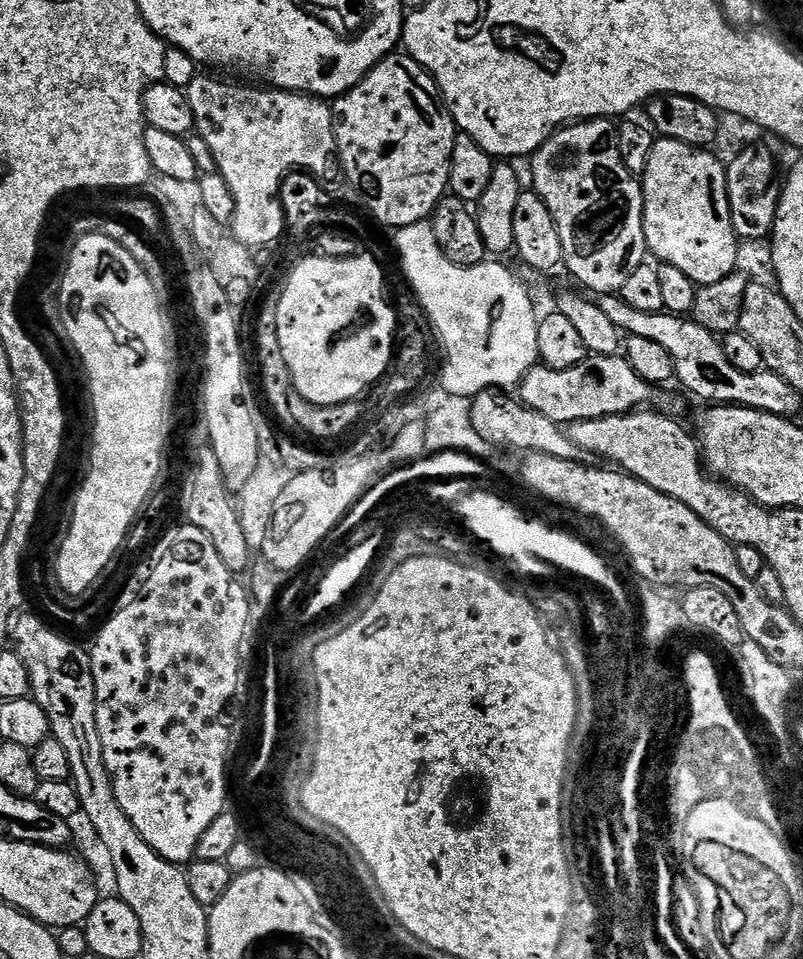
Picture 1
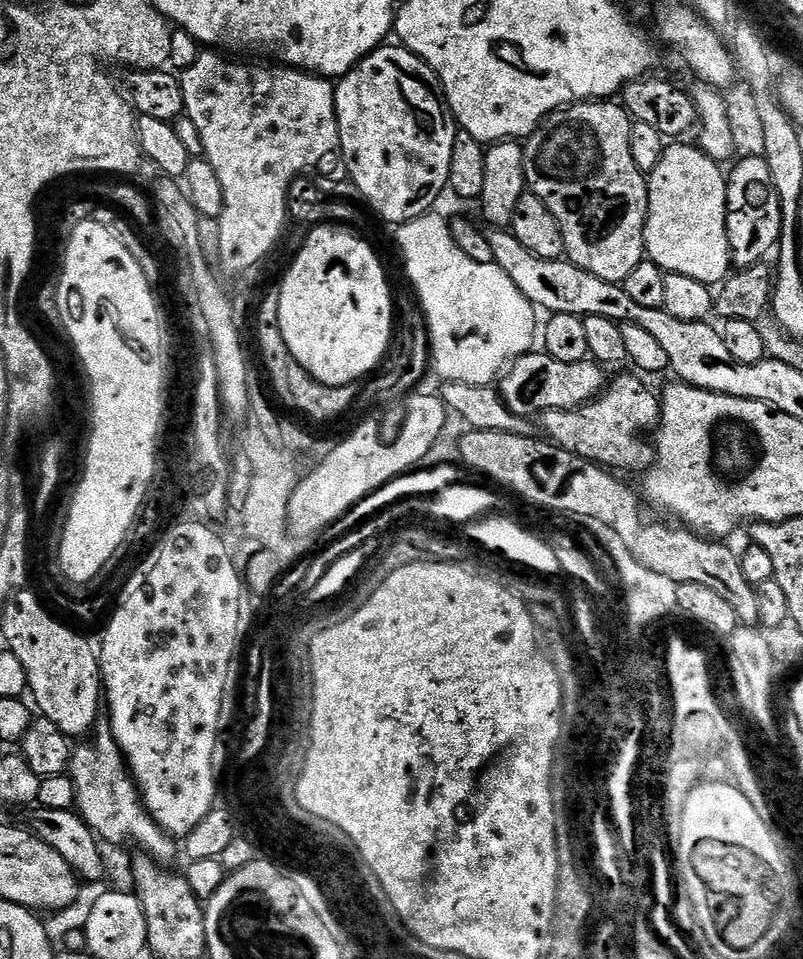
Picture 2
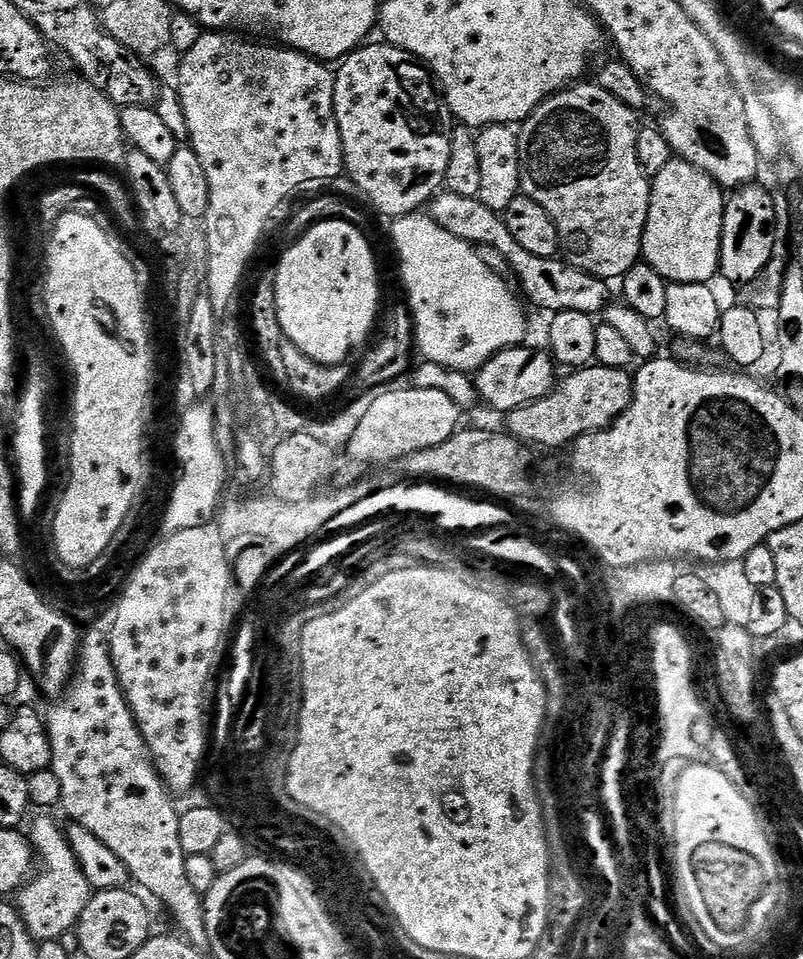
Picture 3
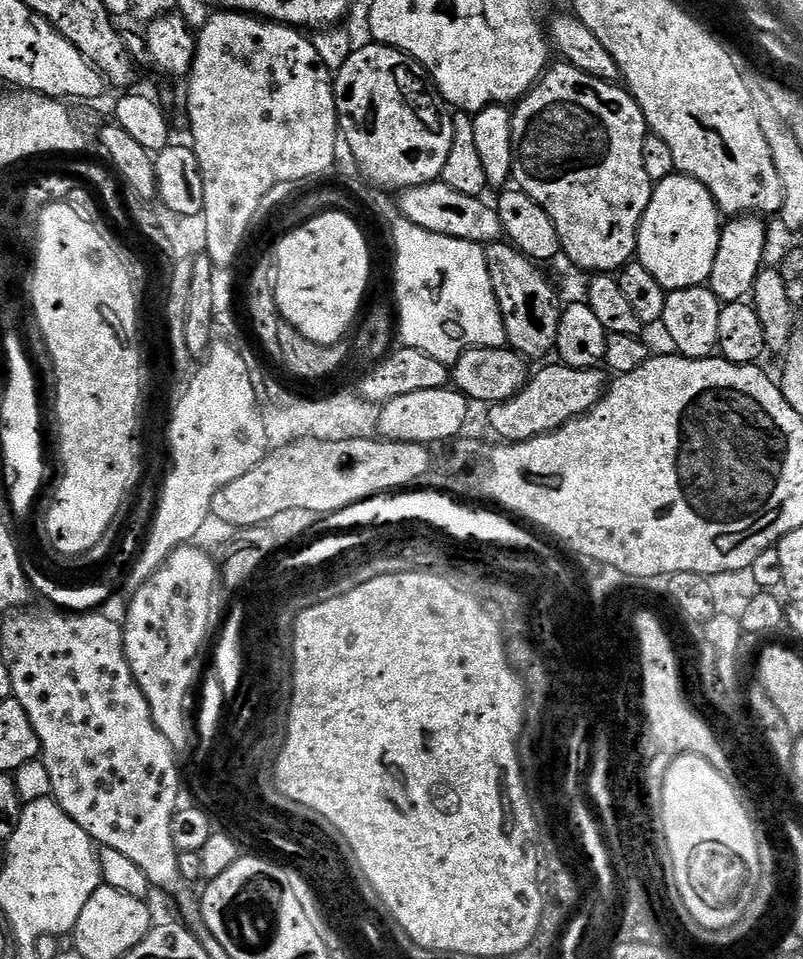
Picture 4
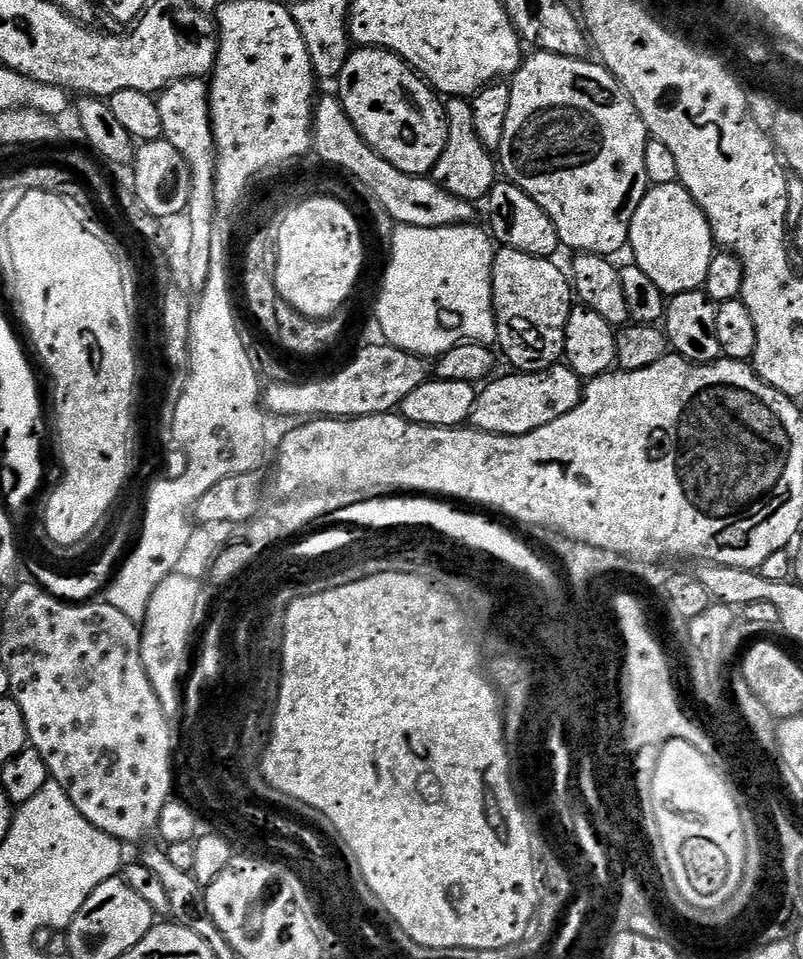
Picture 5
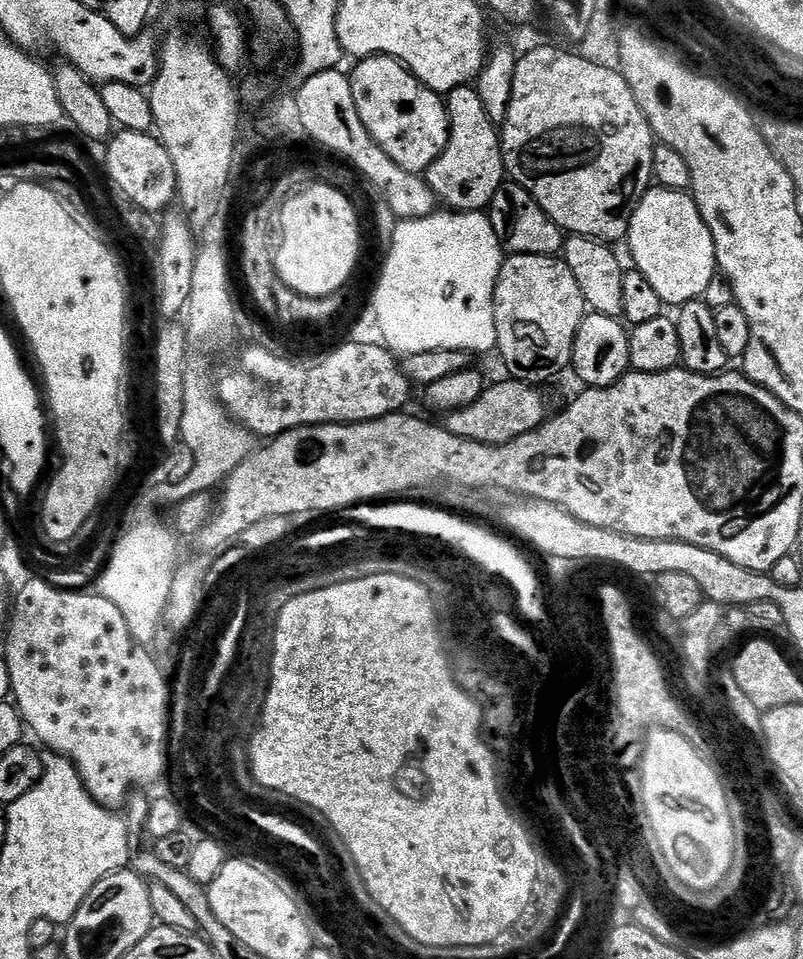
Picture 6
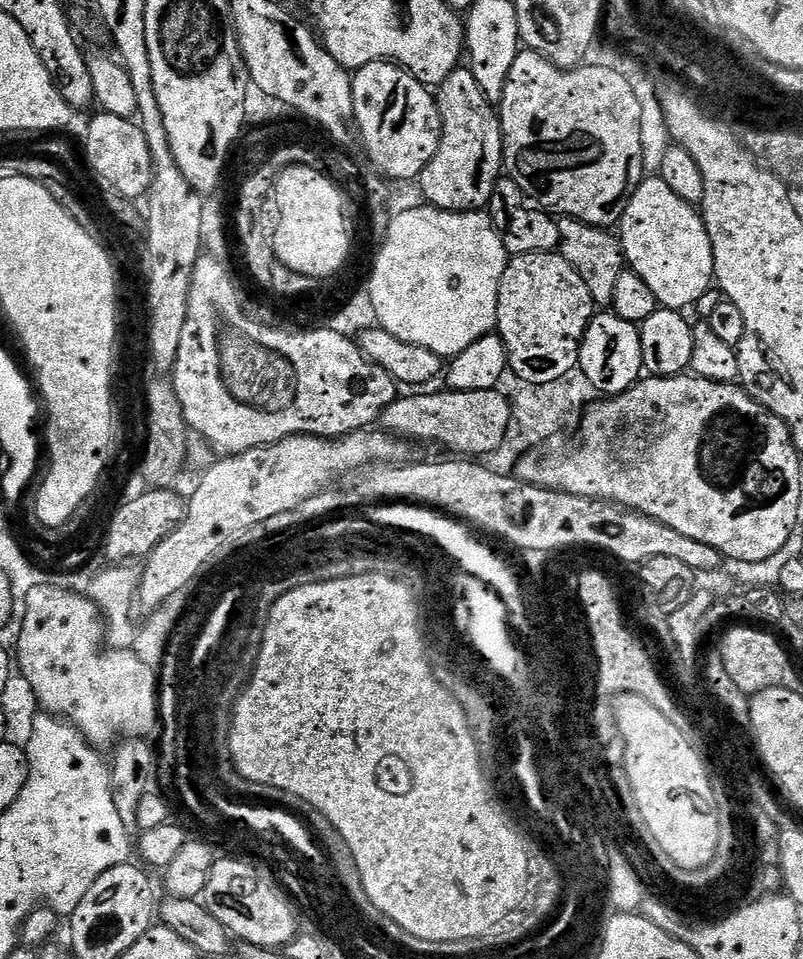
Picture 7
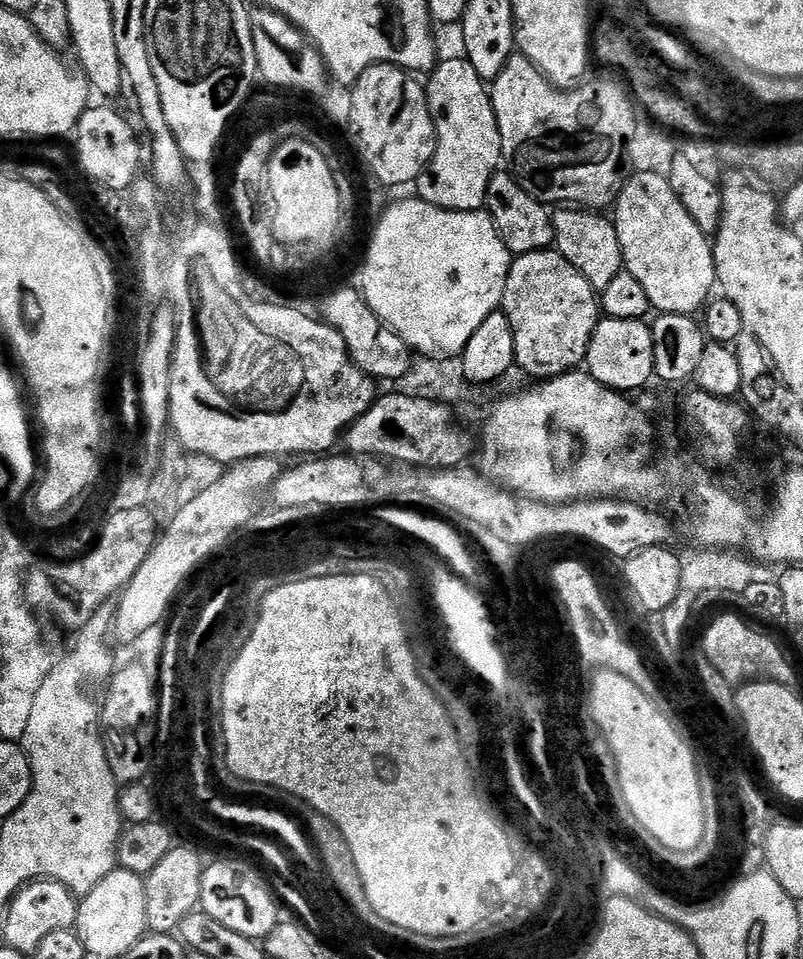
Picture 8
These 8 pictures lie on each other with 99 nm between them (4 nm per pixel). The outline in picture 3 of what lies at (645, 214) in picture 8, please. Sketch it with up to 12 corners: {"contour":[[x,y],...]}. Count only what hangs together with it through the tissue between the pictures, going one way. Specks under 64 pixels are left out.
{"contour":[[674,158],[651,177],[643,263],[673,284],[720,271],[719,184]]}

